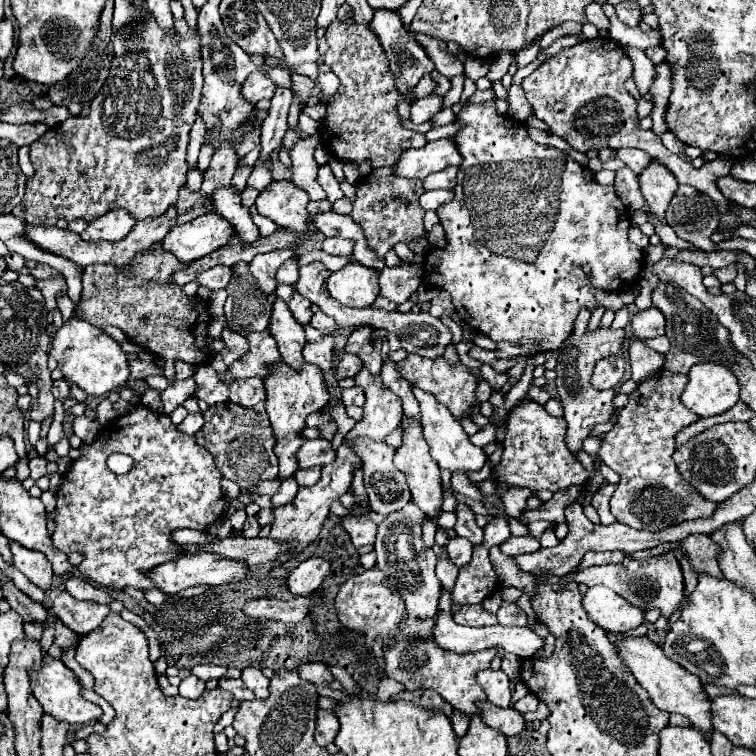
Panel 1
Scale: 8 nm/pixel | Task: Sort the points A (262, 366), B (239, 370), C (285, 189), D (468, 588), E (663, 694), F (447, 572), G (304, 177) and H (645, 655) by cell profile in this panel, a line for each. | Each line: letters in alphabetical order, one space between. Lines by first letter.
A B
C
D
E H
F
G

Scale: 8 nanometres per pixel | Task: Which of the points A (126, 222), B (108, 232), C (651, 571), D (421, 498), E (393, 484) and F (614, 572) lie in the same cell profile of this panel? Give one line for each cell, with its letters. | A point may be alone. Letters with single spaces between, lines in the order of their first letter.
A B
C F
D
E

